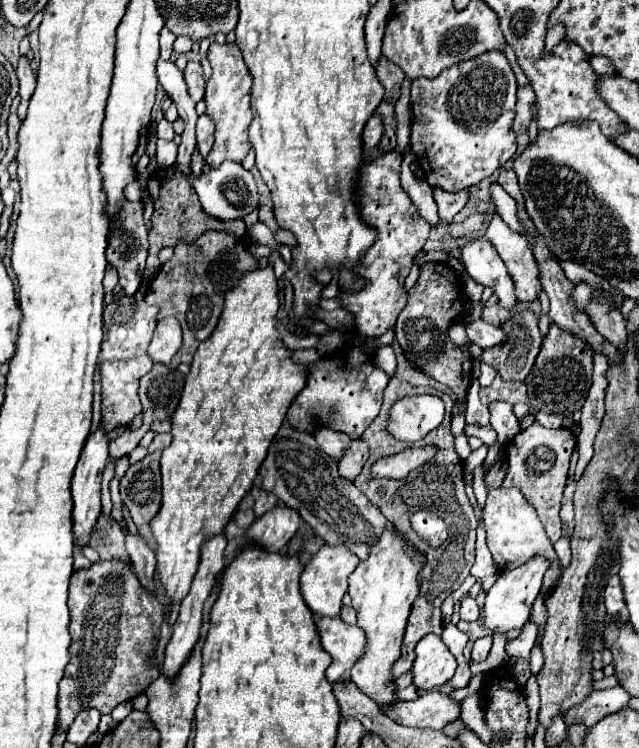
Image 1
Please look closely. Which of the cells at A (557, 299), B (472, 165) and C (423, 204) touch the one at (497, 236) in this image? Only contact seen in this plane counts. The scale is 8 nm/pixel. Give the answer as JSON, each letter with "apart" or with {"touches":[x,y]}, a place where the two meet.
{"A":{"touches":[535,260]},"B":"apart","C":"apart"}

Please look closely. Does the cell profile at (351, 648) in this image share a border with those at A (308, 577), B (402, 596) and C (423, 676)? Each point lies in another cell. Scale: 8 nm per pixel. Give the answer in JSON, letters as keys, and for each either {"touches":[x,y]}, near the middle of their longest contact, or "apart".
{"A":{"touches":[327,616]},"B":{"touches":[364,649]},"C":"apart"}

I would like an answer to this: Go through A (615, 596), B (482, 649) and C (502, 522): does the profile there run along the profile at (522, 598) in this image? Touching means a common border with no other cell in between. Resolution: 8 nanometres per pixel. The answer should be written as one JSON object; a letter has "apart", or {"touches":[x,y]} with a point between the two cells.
{"A":"apart","B":{"touches":[489,653]},"C":{"touches":[528,561]}}

